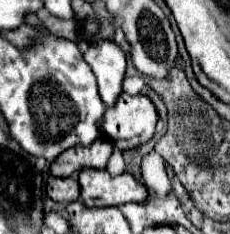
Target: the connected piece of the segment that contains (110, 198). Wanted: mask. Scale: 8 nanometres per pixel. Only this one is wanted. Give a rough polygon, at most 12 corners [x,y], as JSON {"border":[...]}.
{"border":[[79,171],[87,207],[145,203],[147,187],[127,171]]}

